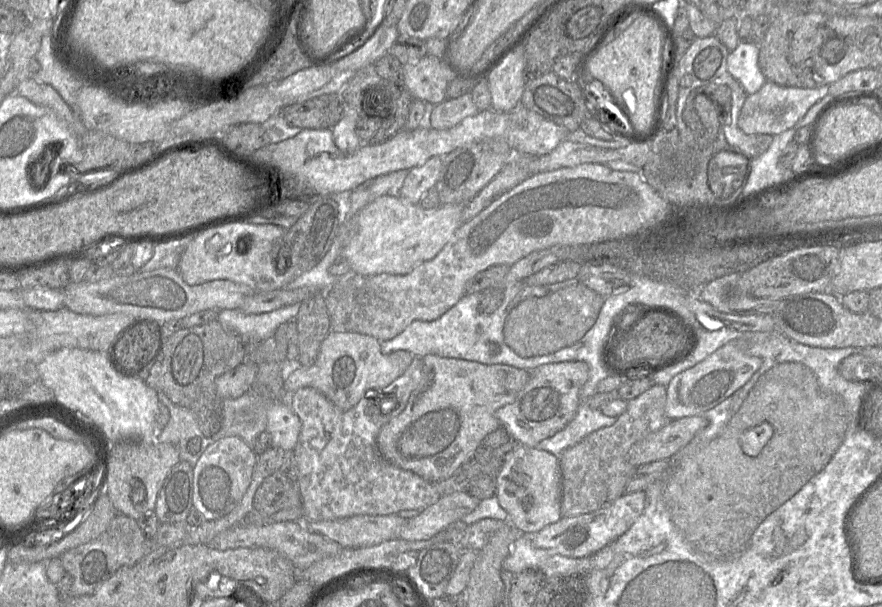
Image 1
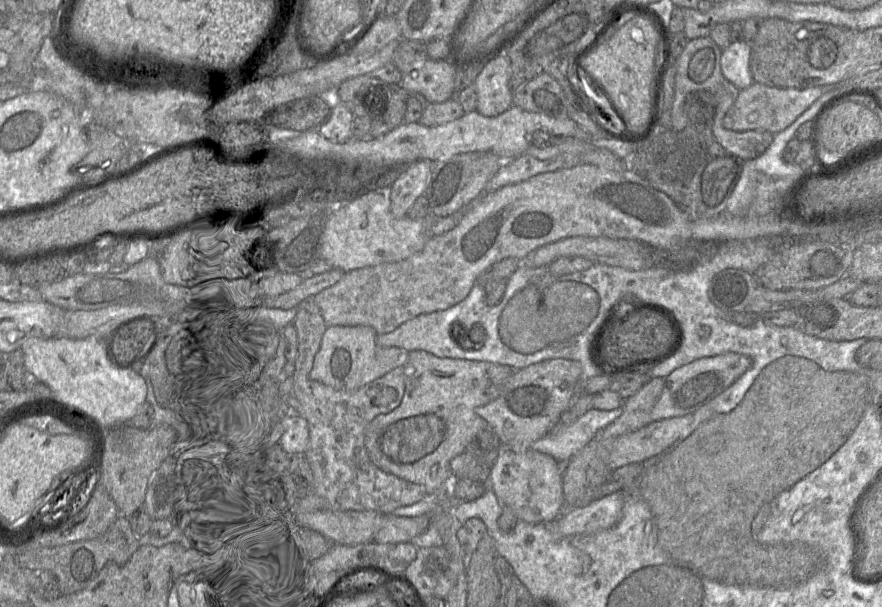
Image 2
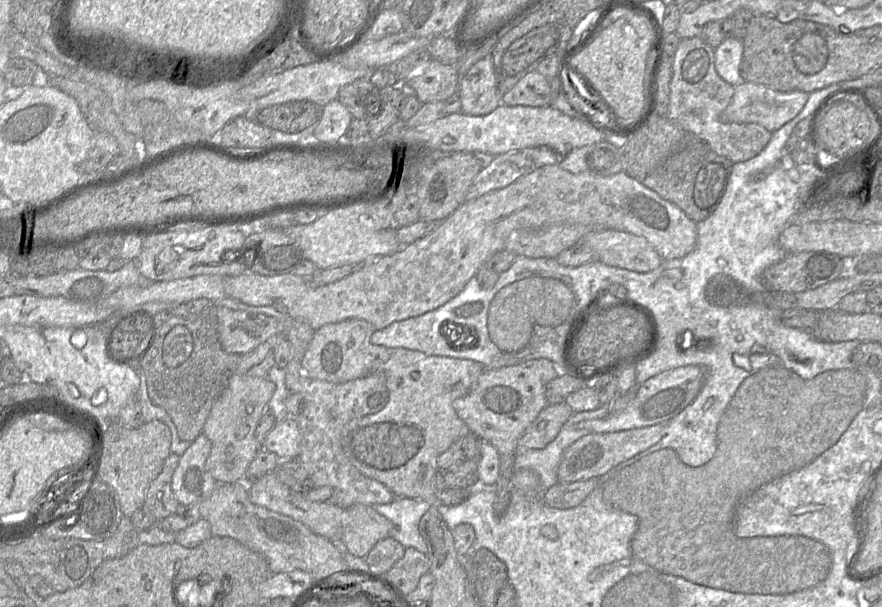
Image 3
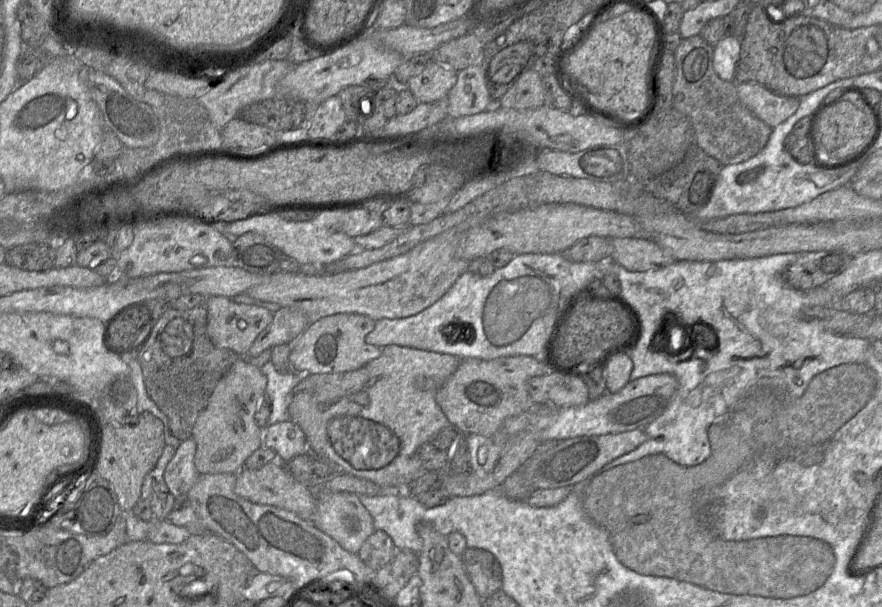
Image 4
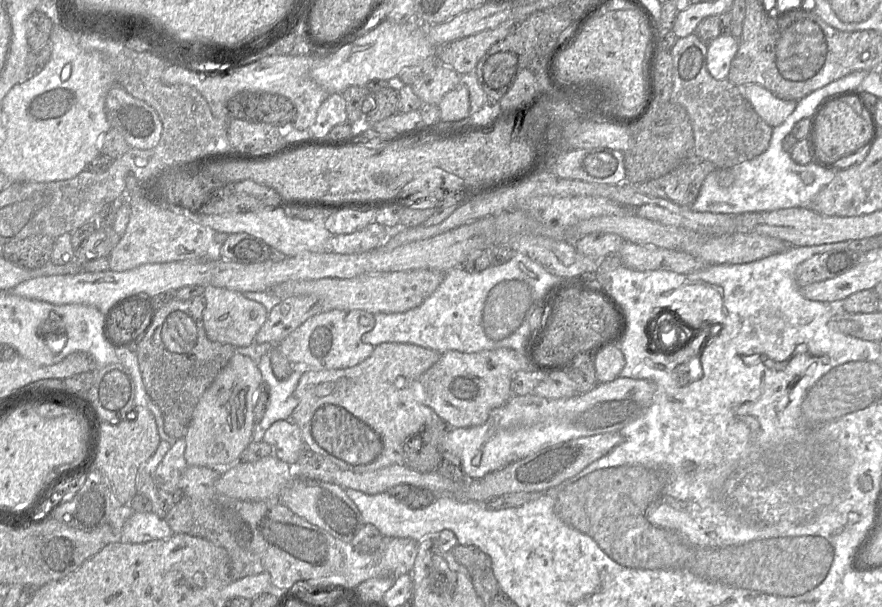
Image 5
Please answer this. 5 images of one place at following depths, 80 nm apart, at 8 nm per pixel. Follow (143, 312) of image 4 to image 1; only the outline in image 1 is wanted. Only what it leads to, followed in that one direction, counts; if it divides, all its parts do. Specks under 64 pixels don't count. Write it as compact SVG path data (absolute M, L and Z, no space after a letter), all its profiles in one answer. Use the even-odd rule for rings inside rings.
M138 321L115 340L110 350L124 375L143 375L150 368L162 344L160 326Z

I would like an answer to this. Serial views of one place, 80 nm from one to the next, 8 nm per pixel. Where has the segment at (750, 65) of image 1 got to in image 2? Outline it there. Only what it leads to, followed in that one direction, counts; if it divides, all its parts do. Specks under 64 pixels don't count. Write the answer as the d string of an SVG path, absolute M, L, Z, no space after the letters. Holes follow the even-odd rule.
M732 42L721 54L721 71L723 76L742 90L754 83L750 71L751 45L747 42Z

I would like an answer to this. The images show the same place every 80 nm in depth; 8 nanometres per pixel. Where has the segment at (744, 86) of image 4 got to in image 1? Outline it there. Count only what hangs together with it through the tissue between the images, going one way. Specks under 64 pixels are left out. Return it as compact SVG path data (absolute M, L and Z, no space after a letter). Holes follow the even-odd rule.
M767 81L758 92L746 97L738 117L738 127L746 134L780 134L792 128L815 103L828 95L829 87L783 87Z

